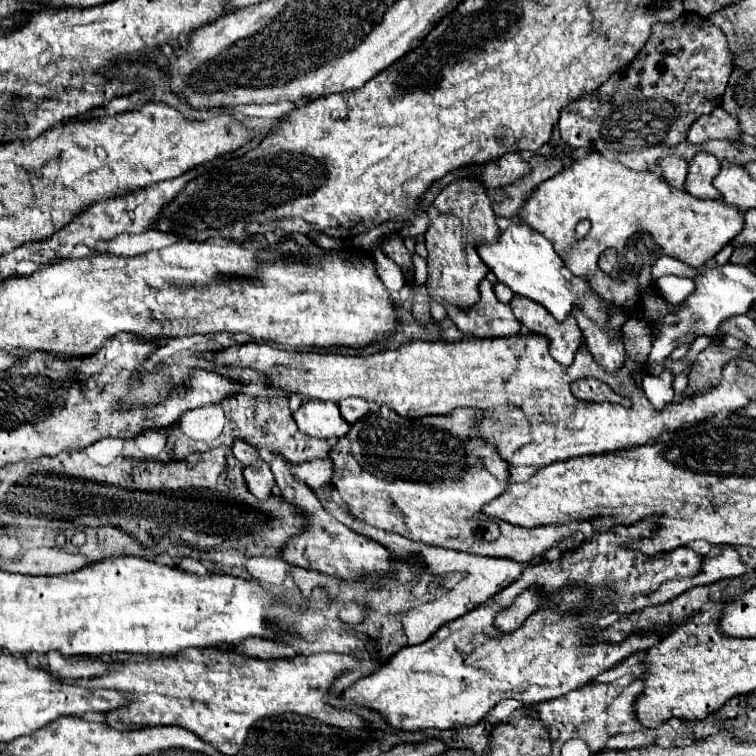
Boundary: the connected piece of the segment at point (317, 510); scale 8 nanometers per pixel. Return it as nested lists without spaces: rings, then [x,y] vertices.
[[[274,453],[270,467],[272,467],[274,479],[276,479],[276,483],[282,491],[282,497],[288,499],[288,501],[294,501],[304,511],[304,517],[308,521],[308,533],[298,535],[298,537],[294,537],[286,543],[286,547],[282,551],[282,559],[286,563],[300,565],[300,567],[306,567],[306,569],[316,569],[324,575],[332,575],[332,577],[338,577],[338,579],[344,579],[344,581],[352,581],[352,579],[358,579],[362,575],[380,575],[380,573],[390,571],[388,551],[378,541],[372,541],[364,535],[355,533],[338,519],[330,517],[322,509],[322,505],[318,503],[312,489],[308,485],[300,483],[292,475],[292,471],[290,471],[292,463],[284,455]]]

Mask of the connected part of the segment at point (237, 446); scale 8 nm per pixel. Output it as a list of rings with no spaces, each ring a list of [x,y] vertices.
[[[234,439],[234,443],[232,443],[232,451],[234,451],[234,457],[236,457],[244,467],[254,465],[254,463],[258,461],[258,453],[256,453],[256,449],[254,449],[250,443],[242,441],[242,439]]]

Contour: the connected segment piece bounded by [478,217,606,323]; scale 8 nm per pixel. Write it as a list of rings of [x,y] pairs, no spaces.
[[[514,217],[514,221],[498,233],[494,243],[480,243],[478,255],[484,259],[484,263],[498,277],[500,283],[506,283],[516,295],[538,301],[558,321],[564,321],[572,313],[572,305],[580,305],[582,311],[586,311],[586,315],[590,315],[590,319],[598,323],[606,321],[604,301],[594,295],[590,283],[582,277],[576,277],[554,251],[552,243],[518,217]]]

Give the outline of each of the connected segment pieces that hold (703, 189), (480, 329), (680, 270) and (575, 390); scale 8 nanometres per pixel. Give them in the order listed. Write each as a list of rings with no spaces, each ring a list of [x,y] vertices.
[[[696,153],[692,161],[688,161],[688,177],[686,177],[686,191],[700,197],[700,199],[718,199],[718,191],[712,187],[712,179],[718,173],[720,163],[712,153]]]
[[[488,281],[480,283],[480,301],[470,309],[460,309],[444,303],[448,317],[460,331],[474,337],[510,337],[520,333],[520,321],[514,317],[510,305],[496,299],[494,287]]]
[[[669,256],[660,257],[651,268],[651,274],[655,279],[664,275],[694,278],[697,273],[696,269]]]
[[[586,378],[574,382],[571,391],[575,397],[584,401],[612,401],[624,407],[630,407],[630,401],[610,389],[604,381],[595,378]]]

